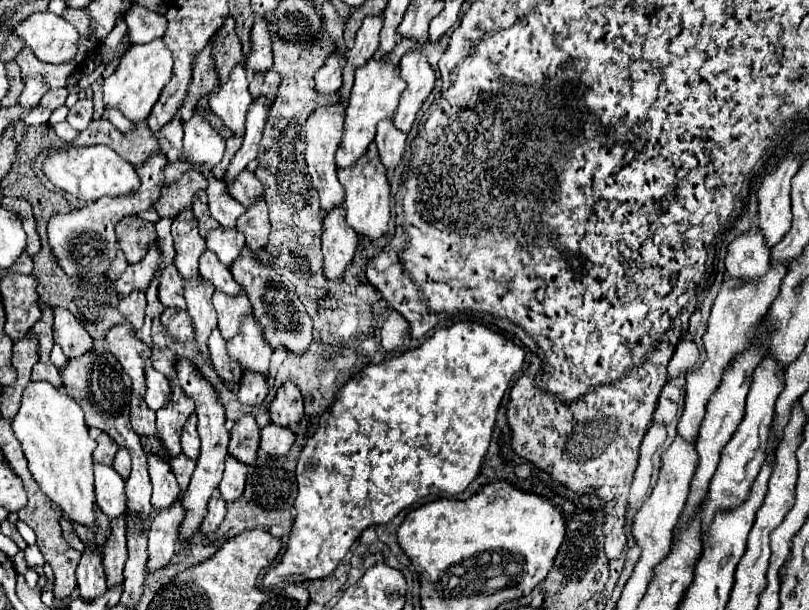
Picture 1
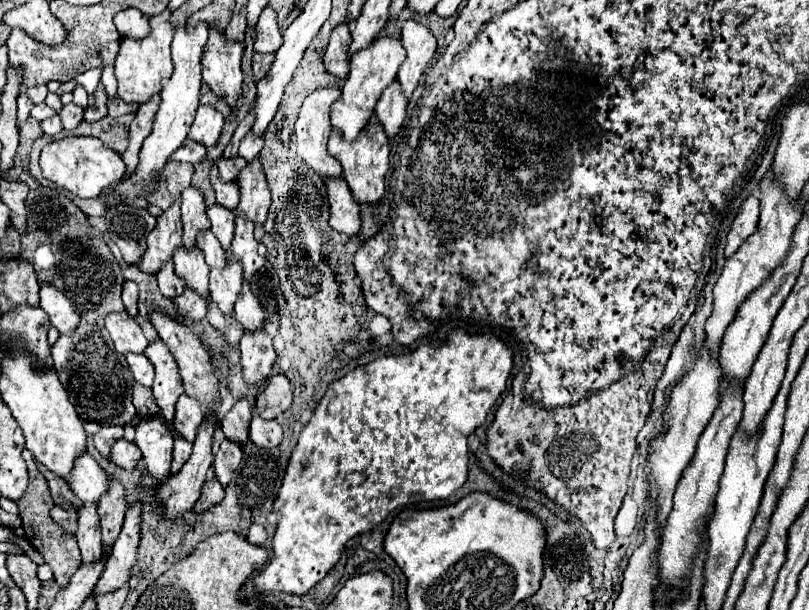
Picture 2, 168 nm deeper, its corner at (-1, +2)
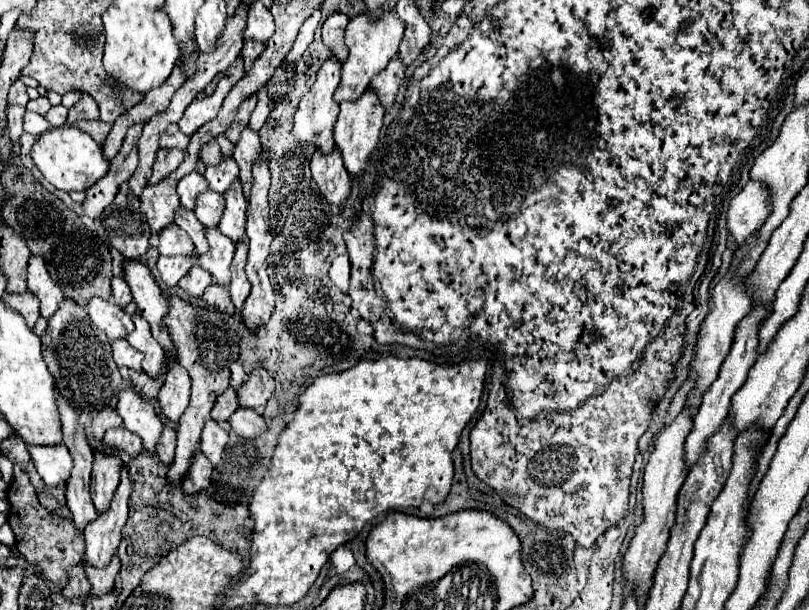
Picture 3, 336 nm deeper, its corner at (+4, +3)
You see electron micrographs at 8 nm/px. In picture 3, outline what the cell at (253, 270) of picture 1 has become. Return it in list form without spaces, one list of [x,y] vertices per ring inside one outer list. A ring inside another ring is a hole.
[[[234,183],[234,187],[226,191],[224,201],[226,201],[226,207],[218,223],[218,229],[236,243],[246,233],[244,227],[246,227],[246,205],[248,205],[242,195],[240,183]]]

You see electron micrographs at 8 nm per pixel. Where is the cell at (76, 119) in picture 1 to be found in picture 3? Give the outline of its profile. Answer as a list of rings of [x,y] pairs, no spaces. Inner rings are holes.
[[[58,105],[58,107],[52,107],[44,119],[50,123],[50,127],[62,127],[66,125],[66,115],[68,115],[68,109],[64,105]]]

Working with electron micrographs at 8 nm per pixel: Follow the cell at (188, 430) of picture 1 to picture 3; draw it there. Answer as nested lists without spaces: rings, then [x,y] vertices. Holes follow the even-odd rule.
[[[168,363],[166,381],[158,393],[162,413],[172,421],[180,421],[182,411],[188,407],[188,401],[190,401],[190,379],[186,375],[186,369],[178,363]]]

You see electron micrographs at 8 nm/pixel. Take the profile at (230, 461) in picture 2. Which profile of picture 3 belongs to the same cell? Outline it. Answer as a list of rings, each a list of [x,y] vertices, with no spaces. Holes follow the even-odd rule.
[[[212,417],[206,419],[206,427],[202,429],[202,439],[200,439],[200,451],[212,461],[212,465],[220,463],[226,443],[228,443],[228,431]]]

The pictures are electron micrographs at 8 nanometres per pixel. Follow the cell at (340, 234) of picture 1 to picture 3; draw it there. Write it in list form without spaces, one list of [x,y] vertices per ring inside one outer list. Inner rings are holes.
[[[338,147],[330,155],[322,155],[322,151],[316,151],[310,161],[312,179],[322,191],[322,195],[332,203],[334,207],[342,209],[344,201],[350,195],[350,175],[346,167],[342,167],[342,155],[338,155]]]

